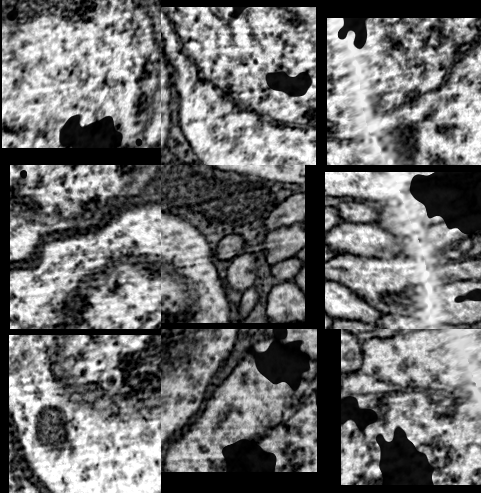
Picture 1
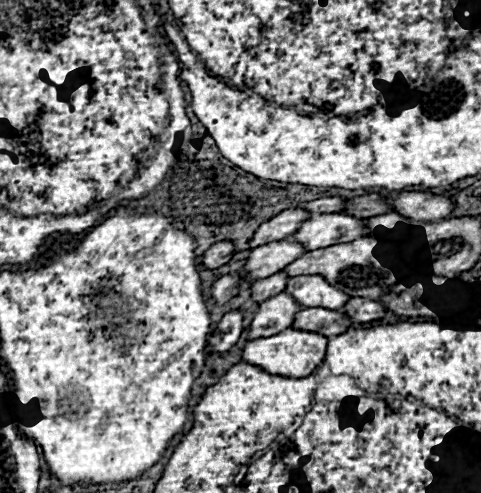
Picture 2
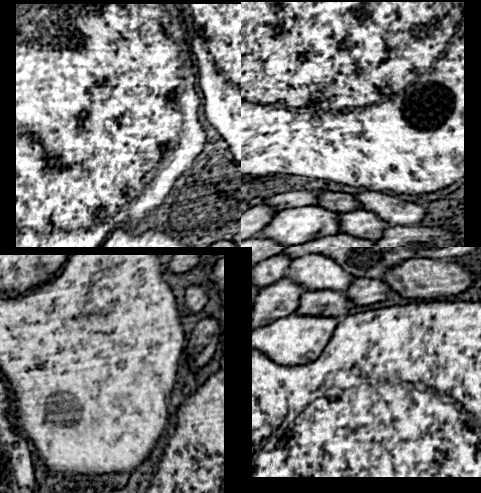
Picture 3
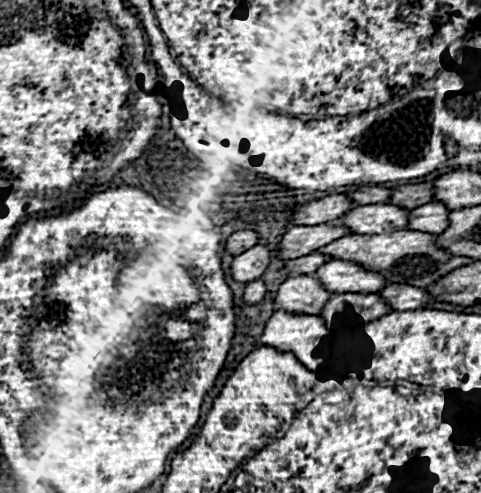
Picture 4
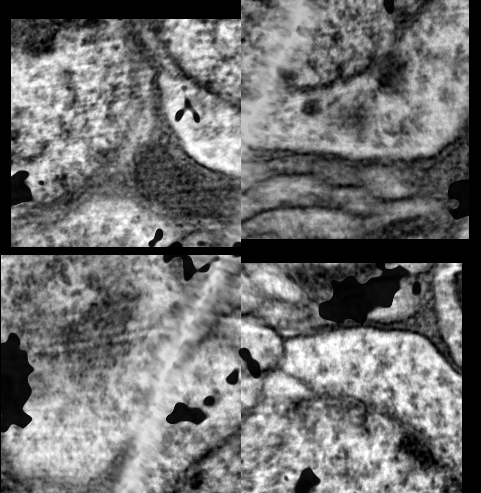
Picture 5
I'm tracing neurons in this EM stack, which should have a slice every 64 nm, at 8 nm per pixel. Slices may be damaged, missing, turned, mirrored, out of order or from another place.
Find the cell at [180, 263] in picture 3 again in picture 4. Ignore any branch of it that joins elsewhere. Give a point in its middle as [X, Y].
[245, 239]

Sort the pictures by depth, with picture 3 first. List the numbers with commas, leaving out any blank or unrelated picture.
3, 2, 5, 1, 4

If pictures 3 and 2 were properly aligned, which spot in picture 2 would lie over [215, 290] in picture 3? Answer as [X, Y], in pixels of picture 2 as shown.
[237, 290]

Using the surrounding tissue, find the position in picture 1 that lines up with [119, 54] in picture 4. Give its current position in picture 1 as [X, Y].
[133, 23]

